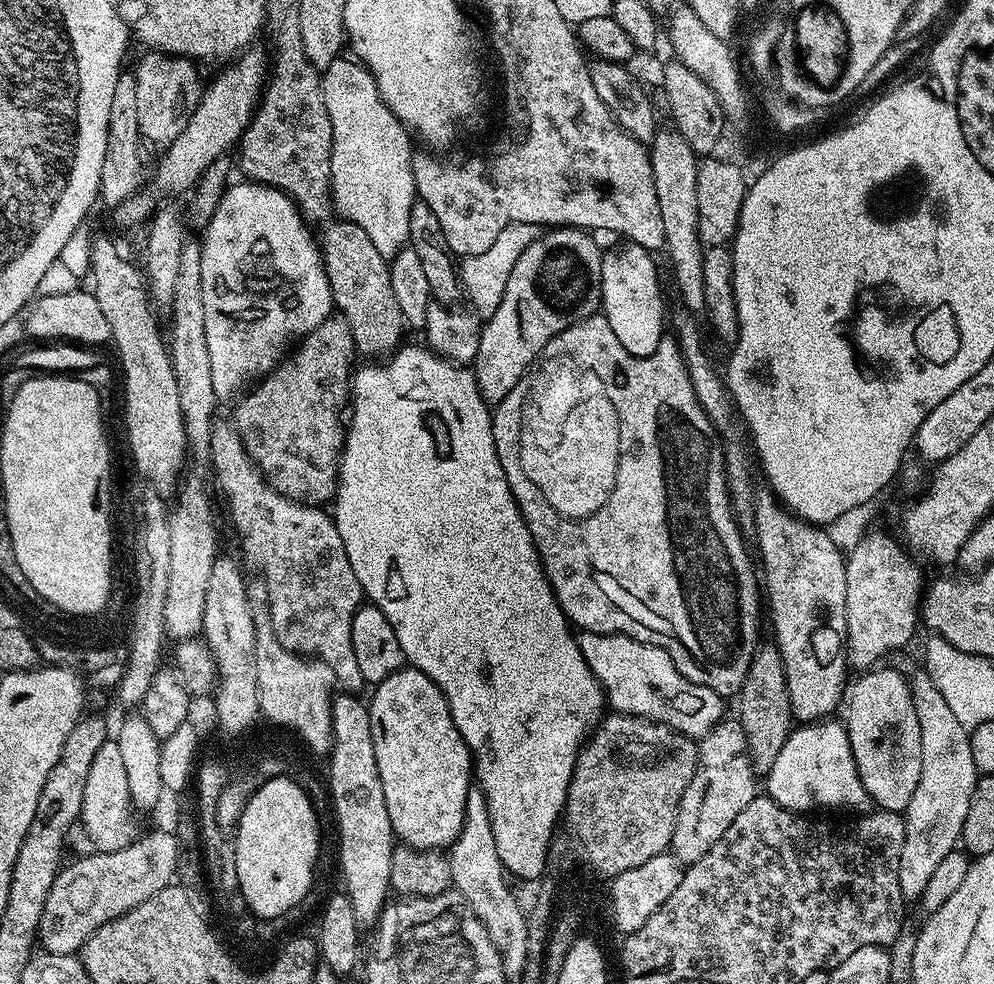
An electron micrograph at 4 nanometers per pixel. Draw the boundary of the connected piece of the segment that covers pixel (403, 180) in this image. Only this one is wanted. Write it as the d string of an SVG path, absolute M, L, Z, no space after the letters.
M341 56L323 69L321 73L321 84L323 86L323 100L326 102L326 110L330 116L331 134L332 134L332 148L331 148L331 186L333 209L335 213L343 220L354 222L362 230L369 235L371 242L377 247L378 252L382 256L390 260L407 245L410 228L410 210L413 208L413 202L418 198L416 194L416 187L414 186L412 157L414 155L414 147L410 142L411 135L404 124L397 119L396 115L386 106L384 99L382 99L380 91L377 88L377 83L374 82L373 76L368 72L363 64L355 59Z

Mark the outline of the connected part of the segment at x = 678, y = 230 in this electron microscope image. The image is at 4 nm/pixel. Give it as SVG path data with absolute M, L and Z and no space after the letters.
M661 127L650 145L652 173L654 174L654 191L658 193L658 207L662 213L662 234L668 260L672 263L672 276L676 279L676 288L684 299L683 307L693 314L704 312L706 286L702 286L702 262L706 245L700 241L698 234L698 157L696 151L686 146L686 138L675 127Z

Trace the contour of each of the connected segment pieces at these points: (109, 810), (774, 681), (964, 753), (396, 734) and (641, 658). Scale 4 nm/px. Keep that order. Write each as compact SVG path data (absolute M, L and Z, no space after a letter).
M115 739L108 741L94 754L94 762L90 765L90 774L86 778L86 798L82 802L79 823L84 824L84 832L88 835L91 846L98 852L113 852L129 848L134 839L132 824L128 815L133 814L129 783L126 780L125 763L121 759Z
M764 642L757 647L756 653L752 655L750 670L740 687L739 700L738 719L746 734L752 764L756 767L757 773L766 774L774 766L774 758L778 758L778 750L786 746L786 738L794 727L790 694L786 690L786 670L782 662L782 654L775 643Z
M916 666L912 676L907 677L908 686L912 689L914 714L918 714L918 726L922 734L922 774L918 774L918 787L914 790L914 798L910 798L910 806L902 813L904 817L904 841L902 842L902 859L898 861L898 886L902 886L905 901L919 901L922 890L926 890L926 882L934 874L934 869L942 863L946 854L957 851L960 844L962 826L966 822L966 813L970 810L970 798L976 789L978 773L971 753L969 729L958 722L957 716L950 711L946 698L942 698L942 690L930 682L923 667Z
M405 666L399 668L390 678L386 678L381 684L375 685L371 689L372 701L367 701L370 718L370 733L373 734L374 755L378 766L378 778L382 778L382 794L386 794L386 814L390 814L390 826L392 835L401 845L409 848L422 848L425 850L444 850L451 846L458 838L458 834L464 825L464 815L466 814L466 798L468 789L473 783L474 765L472 754L469 752L462 734L458 734L458 726L454 726L454 718L450 714L450 706L442 694L442 690L426 674L422 674L414 667Z
M581 631L578 639L586 666L598 678L607 707L622 716L641 716L670 726L684 736L699 738L725 719L725 697L701 684L690 682L674 666L670 654L653 644L643 644L629 636Z

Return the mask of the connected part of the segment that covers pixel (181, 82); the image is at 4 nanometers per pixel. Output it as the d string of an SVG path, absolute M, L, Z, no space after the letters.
M155 50L143 53L145 56L134 67L138 106L138 130L145 141L157 150L168 148L182 130L186 130L188 119L200 103L202 83L200 72L193 61L183 56L169 56Z

